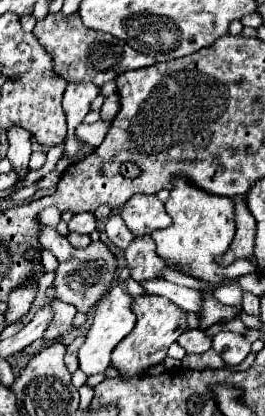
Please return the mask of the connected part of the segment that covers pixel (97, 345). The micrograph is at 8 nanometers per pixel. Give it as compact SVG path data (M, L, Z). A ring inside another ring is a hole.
M117 284L115 288L111 288L97 304L93 310L93 324L89 328L89 332L85 334L83 344L79 346L79 368L87 374L99 374L105 372L107 366L111 364L111 352L113 348L133 330L135 326L135 314L131 312L131 298L121 290L121 286Z

